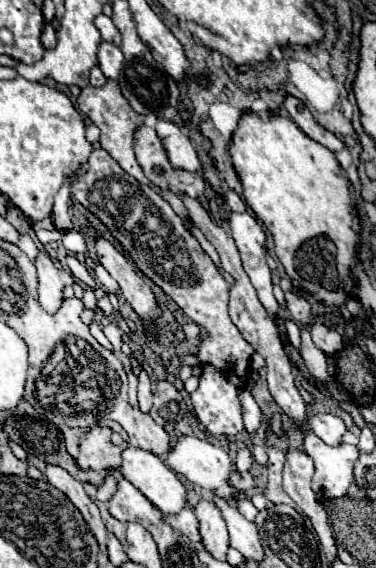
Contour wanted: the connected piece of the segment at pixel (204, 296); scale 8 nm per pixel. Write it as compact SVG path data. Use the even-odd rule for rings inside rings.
M105 149L91 153L89 169L71 187L71 193L75 201L93 213L109 229L115 241L123 245L123 249L135 261L137 269L157 287L161 287L165 295L171 297L189 319L205 327L209 337L199 345L203 373L199 389L191 393L195 415L211 435L223 433L231 437L241 433L243 419L237 391L243 383L237 383L241 379L237 379L239 373L235 371L249 369L249 359L255 351L243 339L227 313L229 285L211 257L201 249L199 241L183 225L183 219L175 215L171 205L149 185L143 185L127 175Z

